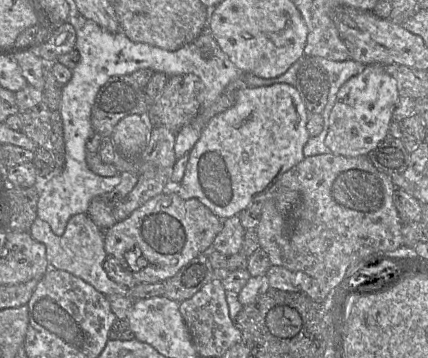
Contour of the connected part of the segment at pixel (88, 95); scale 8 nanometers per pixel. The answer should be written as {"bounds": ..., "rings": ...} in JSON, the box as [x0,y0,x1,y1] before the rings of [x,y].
{"bounds":[37,20,242,236],"rings":[[[86,20],[80,29],[75,29],[75,30],[76,30],[75,49],[79,52],[80,60],[79,60],[78,64],[72,69],[72,77],[71,77],[70,81],[67,84],[62,86],[62,97],[61,97],[61,106],[60,106],[60,114],[61,114],[61,118],[62,118],[62,122],[63,122],[63,137],[64,137],[64,143],[65,143],[65,165],[64,165],[62,171],[58,175],[52,177],[46,183],[41,183],[39,198],[38,198],[38,202],[37,202],[37,217],[40,218],[41,220],[47,222],[49,224],[53,234],[55,234],[57,236],[63,235],[66,225],[67,225],[67,222],[69,221],[69,219],[72,216],[74,216],[76,214],[80,214],[80,213],[87,213],[89,204],[94,197],[101,197],[102,195],[112,191],[121,181],[120,174],[117,174],[113,177],[99,176],[99,175],[93,173],[89,169],[89,167],[87,166],[87,163],[86,163],[87,150],[86,150],[85,144],[86,144],[87,139],[90,136],[92,136],[94,133],[94,129],[91,124],[92,107],[94,105],[95,98],[96,98],[96,95],[97,95],[99,89],[110,78],[124,76],[124,75],[130,75],[131,73],[133,73],[139,69],[149,69],[154,73],[160,72],[160,73],[165,74],[168,77],[175,76],[175,75],[181,75],[181,74],[195,74],[201,79],[201,81],[203,83],[203,91],[199,94],[199,103],[201,105],[201,108],[203,108],[203,107],[207,107],[207,106],[211,105],[213,102],[215,102],[224,93],[226,88],[231,83],[233,83],[237,79],[239,79],[242,74],[242,72],[229,60],[227,55],[225,55],[223,53],[223,51],[219,48],[219,46],[215,46],[215,49],[212,53],[207,53],[207,52],[202,52],[202,50],[197,45],[195,45],[194,43],[191,42],[191,43],[185,44],[184,46],[180,47],[177,50],[168,51],[168,50],[164,50],[159,47],[149,45],[149,44],[133,42],[122,31],[119,31],[116,33],[108,32],[108,31],[104,30],[103,28],[101,28],[97,23],[95,23],[92,20]]]}

